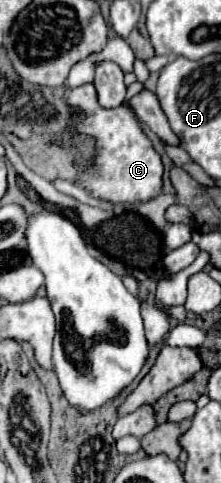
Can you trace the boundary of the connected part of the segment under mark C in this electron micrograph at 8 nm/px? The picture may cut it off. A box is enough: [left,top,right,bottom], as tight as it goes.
[67,83,163,203]

